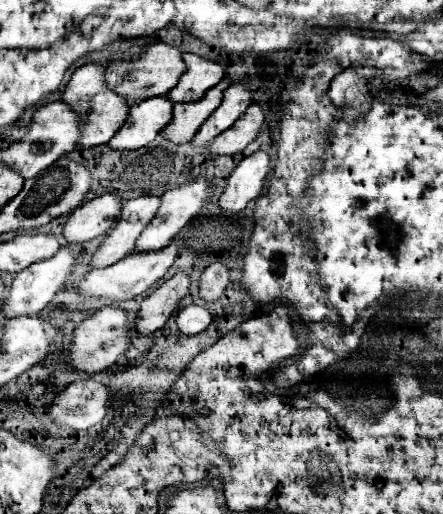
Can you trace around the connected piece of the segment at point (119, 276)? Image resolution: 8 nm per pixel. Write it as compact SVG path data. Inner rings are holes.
M180 236L172 238L172 244L168 248L162 248L158 252L132 252L124 256L124 260L108 266L108 268L92 268L88 276L82 280L80 290L90 296L106 296L110 304L118 304L122 300L136 298L138 294L146 292L154 282L164 278L168 268L174 264L174 258L178 256L178 240Z

